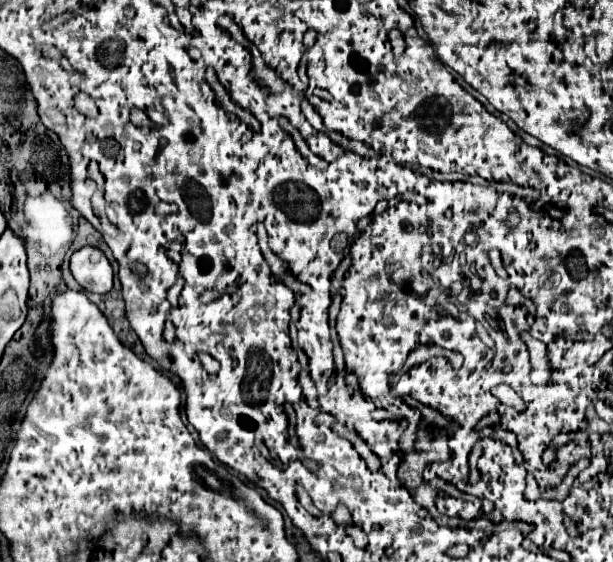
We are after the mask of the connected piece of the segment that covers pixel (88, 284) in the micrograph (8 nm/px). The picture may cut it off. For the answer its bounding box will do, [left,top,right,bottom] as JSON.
[70,246,114,294]

